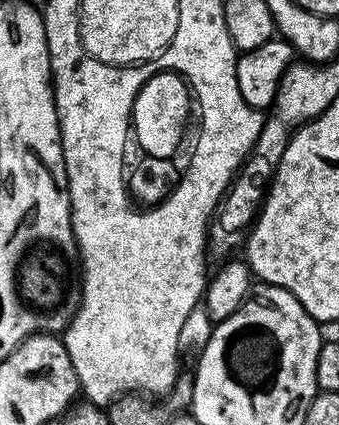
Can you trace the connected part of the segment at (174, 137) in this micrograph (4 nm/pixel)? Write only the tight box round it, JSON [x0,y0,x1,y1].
[128,66,204,198]

